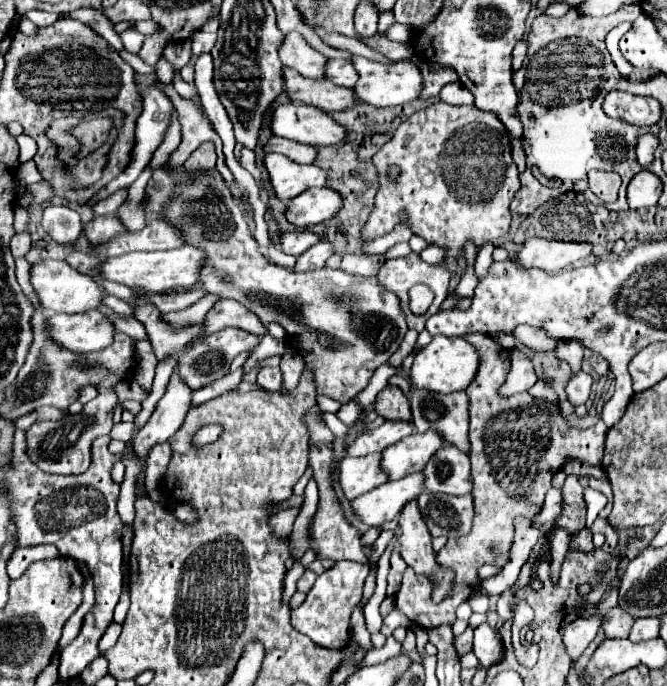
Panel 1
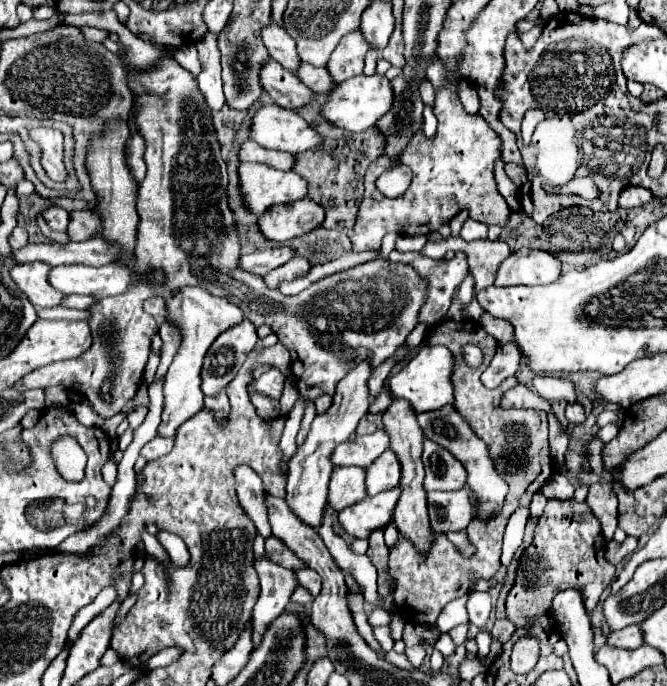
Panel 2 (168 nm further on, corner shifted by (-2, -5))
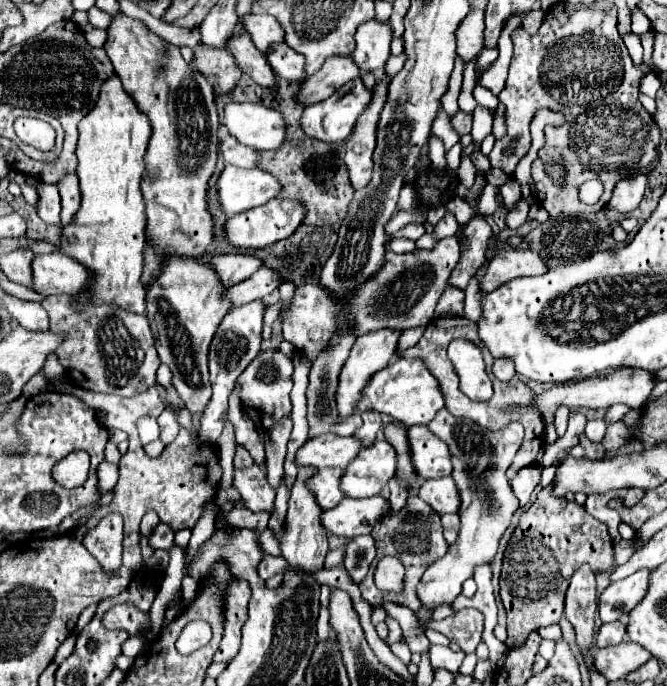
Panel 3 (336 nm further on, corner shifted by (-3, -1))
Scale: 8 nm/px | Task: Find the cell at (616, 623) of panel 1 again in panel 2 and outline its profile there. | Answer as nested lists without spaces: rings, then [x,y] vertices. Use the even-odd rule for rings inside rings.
[[[550,498],[536,522],[532,544],[520,556],[516,580],[506,598],[506,618],[516,628],[530,628],[532,620],[546,614],[546,606],[550,606],[554,596],[566,588],[582,588],[588,612],[592,612],[600,594],[616,574],[616,568],[604,558],[604,552],[606,540],[600,522],[594,518],[588,504]]]

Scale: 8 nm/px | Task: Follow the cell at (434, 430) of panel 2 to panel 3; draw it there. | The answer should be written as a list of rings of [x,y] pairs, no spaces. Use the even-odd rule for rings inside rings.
[[[447,408],[439,410],[435,420],[431,420],[427,428],[449,446],[449,452],[453,456],[453,480],[461,496],[461,530],[457,542],[449,546],[449,552],[441,560],[429,566],[417,586],[417,594],[423,602],[423,608],[417,612],[419,626],[423,626],[423,622],[431,618],[431,612],[439,604],[449,604],[461,594],[461,584],[473,576],[473,568],[477,564],[489,562],[495,556],[499,540],[519,508],[505,472],[523,442],[523,426],[519,422],[511,422],[499,432],[491,432],[471,420],[451,416]]]

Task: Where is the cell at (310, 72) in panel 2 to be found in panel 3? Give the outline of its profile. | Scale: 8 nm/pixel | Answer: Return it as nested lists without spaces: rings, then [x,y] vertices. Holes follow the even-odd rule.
[[[275,44],[273,50],[267,52],[267,60],[277,76],[283,76],[285,80],[299,80],[299,82],[307,80],[303,56],[299,56],[299,52],[295,52],[287,44]]]

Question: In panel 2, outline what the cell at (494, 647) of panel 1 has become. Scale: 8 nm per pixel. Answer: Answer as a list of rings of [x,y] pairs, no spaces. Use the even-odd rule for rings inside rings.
[[[470,590],[468,592],[468,602],[466,602],[468,614],[470,614],[470,622],[476,626],[486,626],[492,604],[490,604],[490,594],[488,592],[476,592]]]

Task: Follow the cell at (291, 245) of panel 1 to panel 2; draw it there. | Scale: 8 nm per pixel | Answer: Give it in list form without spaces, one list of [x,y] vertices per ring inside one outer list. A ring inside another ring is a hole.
[[[280,246],[280,248],[254,252],[254,254],[242,254],[238,262],[240,262],[242,270],[258,274],[258,276],[264,276],[266,272],[270,272],[270,268],[282,266],[292,256],[294,256],[294,252],[288,246]]]

